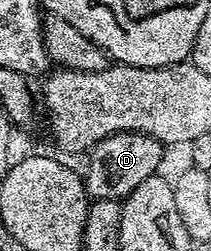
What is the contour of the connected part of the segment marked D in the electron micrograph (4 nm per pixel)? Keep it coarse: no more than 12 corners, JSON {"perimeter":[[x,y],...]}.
{"perimeter":[[113,133],[83,173],[93,199],[124,199],[154,176],[166,146]]}

